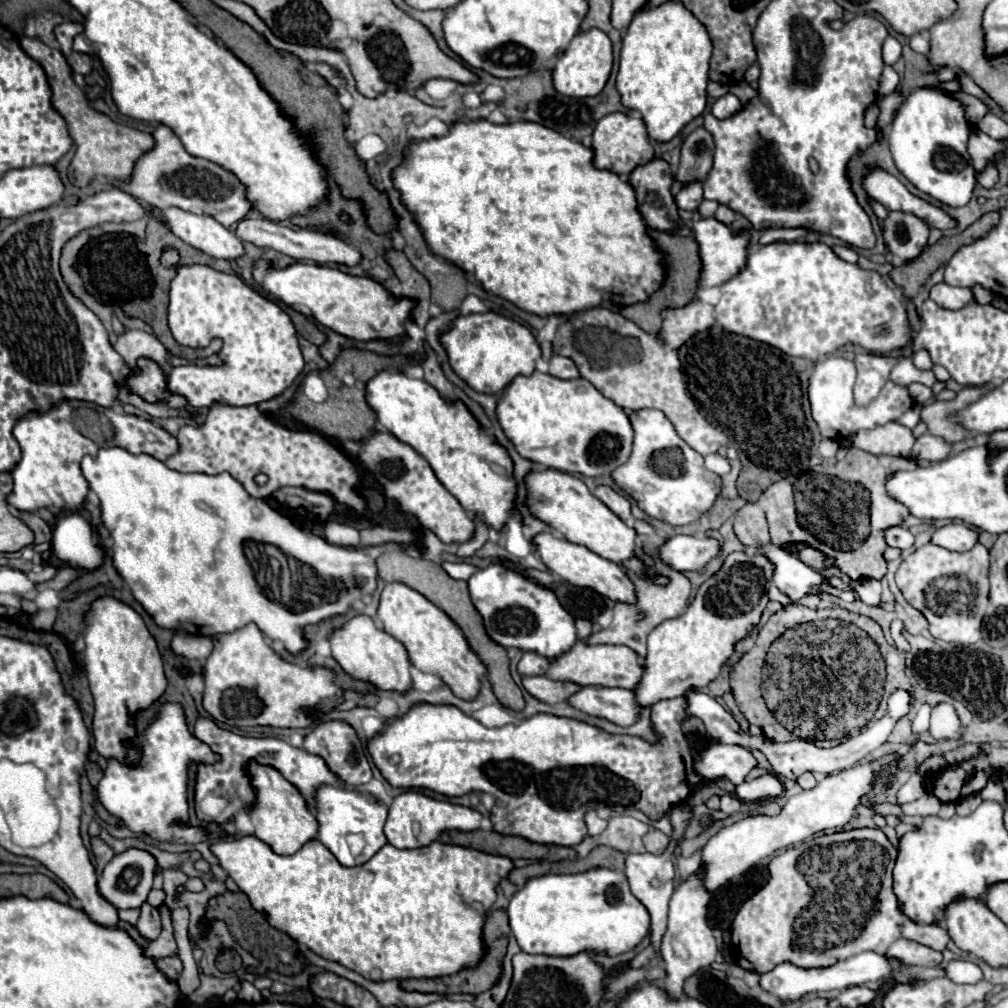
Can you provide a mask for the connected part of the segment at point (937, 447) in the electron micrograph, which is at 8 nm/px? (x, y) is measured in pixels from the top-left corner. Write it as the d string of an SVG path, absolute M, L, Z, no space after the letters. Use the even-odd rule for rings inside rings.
M923 434L923 436L919 436L915 440L911 456L907 456L907 458L915 460L917 464L925 462L925 460L939 462L939 460L945 460L949 456L949 450L951 450L951 446L943 438L931 436L931 434Z

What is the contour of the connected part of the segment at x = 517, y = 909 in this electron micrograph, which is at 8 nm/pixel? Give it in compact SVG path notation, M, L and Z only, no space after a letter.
M591 868L591 870L585 870L585 872L579 872L579 874L545 874L545 876L535 876L535 878L529 878L525 882L523 888L519 888L511 900L509 900L509 906L507 906L507 916L509 916L509 928L511 928L511 934L515 936L519 948L527 954L549 954L549 956L573 956L573 954L579 954L583 950L591 950L593 954L621 954L621 952L627 952L631 948L635 948L647 934L651 922L649 922L649 912L647 908L631 894L629 890L629 884L627 884L627 878L623 872L619 870L609 870L609 868Z

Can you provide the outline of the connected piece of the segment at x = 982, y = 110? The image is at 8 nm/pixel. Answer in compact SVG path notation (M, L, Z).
M951 92L951 96L963 104L963 108L965 108L965 120L967 122L977 124L987 114L987 108L975 96L969 96L965 92Z

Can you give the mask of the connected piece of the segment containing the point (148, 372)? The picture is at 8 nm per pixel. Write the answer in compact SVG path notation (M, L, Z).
M139 360L139 370L141 372L133 372L129 376L129 380L127 380L127 386L129 386L131 392L137 392L147 402L165 402L167 408L183 410L187 406L187 402L185 402L183 396L171 394L167 390L165 376L155 366L155 362L151 362L151 360Z

